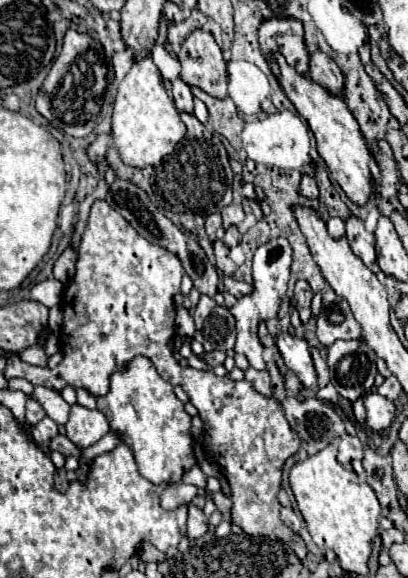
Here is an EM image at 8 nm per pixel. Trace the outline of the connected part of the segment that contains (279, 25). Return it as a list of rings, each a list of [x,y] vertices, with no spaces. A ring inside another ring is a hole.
[[[270,17],[264,19],[258,31],[260,49],[264,55],[270,51],[282,53],[298,73],[308,73],[308,51],[304,45],[302,23],[292,17]]]

